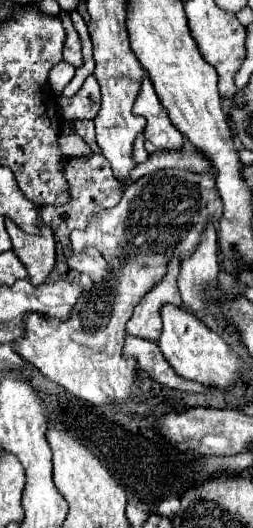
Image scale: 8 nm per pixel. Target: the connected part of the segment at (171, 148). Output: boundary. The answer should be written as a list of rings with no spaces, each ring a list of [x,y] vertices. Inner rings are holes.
[[[149,78],[143,80],[141,92],[135,100],[133,112],[137,116],[147,118],[147,126],[145,126],[145,148],[149,154],[153,152],[175,152],[183,148],[183,136],[179,134],[179,130],[175,130],[175,126],[171,124],[167,110],[163,108],[163,104],[159,102]]]

